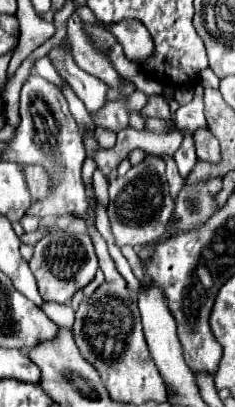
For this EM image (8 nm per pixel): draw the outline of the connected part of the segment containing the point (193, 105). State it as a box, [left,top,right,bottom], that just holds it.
[175,85,207,133]

